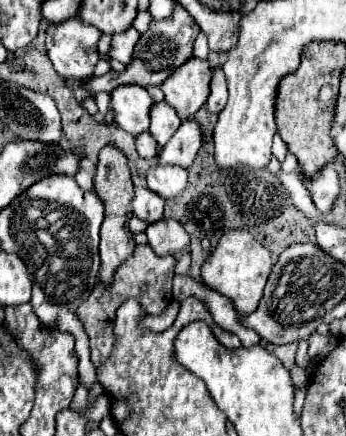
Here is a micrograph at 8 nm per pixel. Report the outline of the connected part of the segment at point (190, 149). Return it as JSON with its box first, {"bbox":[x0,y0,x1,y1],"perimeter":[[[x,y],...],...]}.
{"bbox":[160,119,204,167],"perimeter":[[[188,119],[180,125],[176,135],[160,151],[160,161],[166,165],[190,167],[204,143],[204,129],[196,119]]]}

